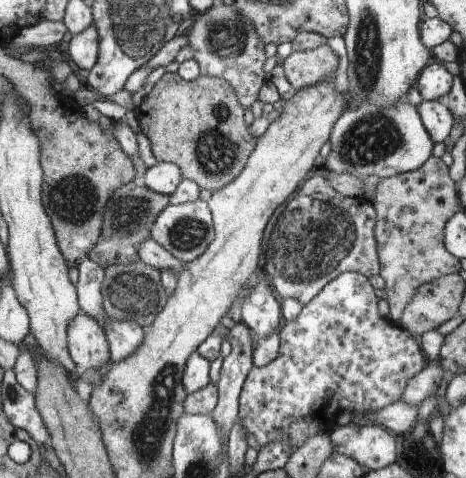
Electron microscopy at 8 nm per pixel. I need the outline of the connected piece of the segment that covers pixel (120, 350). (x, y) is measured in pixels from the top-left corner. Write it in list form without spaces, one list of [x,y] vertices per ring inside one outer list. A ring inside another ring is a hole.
[[[106,314],[104,323],[105,333],[108,335],[110,361],[118,363],[130,357],[136,349],[140,348],[145,340],[142,325],[133,321],[114,321]]]

